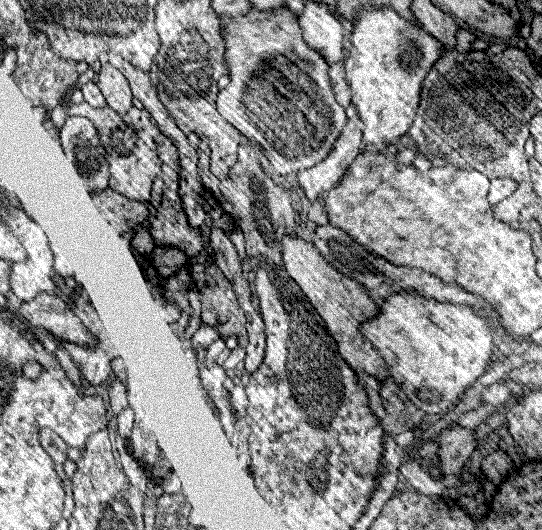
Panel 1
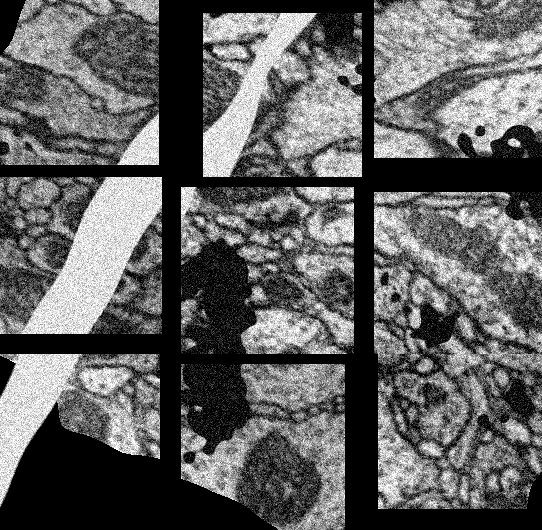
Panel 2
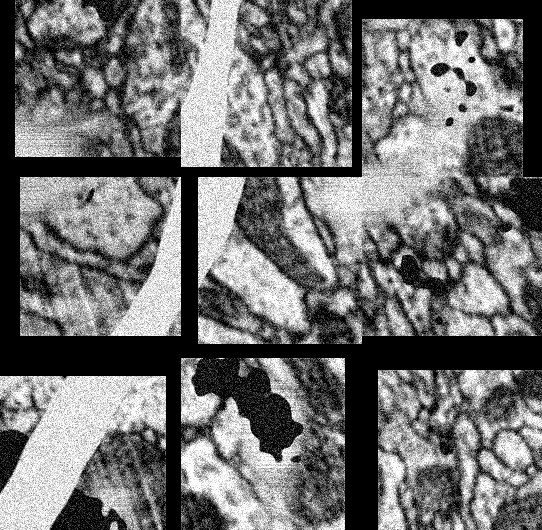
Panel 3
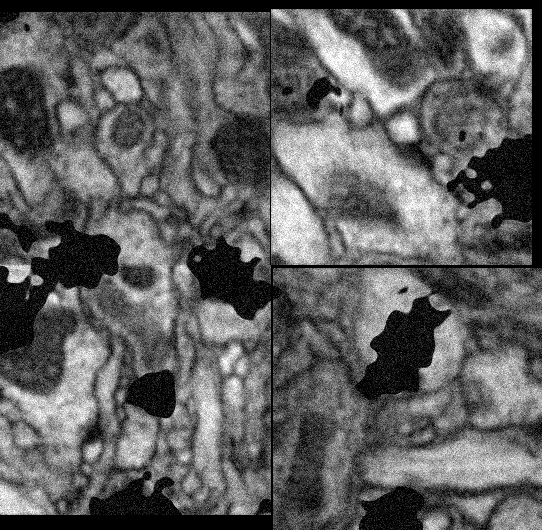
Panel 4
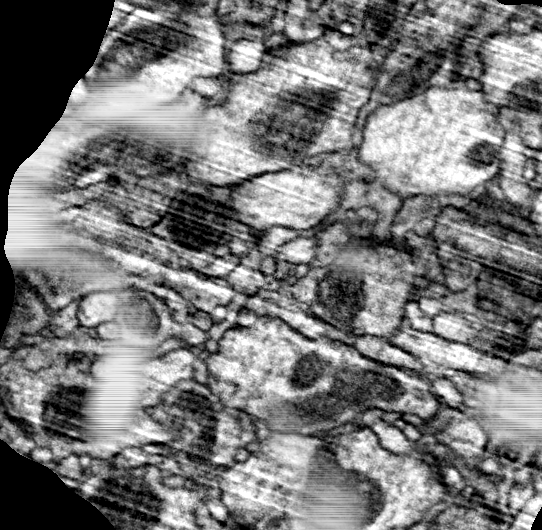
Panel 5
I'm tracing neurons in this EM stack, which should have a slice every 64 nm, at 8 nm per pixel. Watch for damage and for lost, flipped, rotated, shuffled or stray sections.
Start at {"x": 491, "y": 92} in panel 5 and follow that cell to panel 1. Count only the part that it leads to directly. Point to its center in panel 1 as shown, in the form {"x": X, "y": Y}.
{"x": 540, "y": 423}

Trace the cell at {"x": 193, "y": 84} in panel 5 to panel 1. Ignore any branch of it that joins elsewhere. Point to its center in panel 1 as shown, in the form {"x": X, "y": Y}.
{"x": 325, "y": 176}

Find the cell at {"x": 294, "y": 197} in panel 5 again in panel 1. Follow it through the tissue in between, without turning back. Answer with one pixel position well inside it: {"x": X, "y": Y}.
{"x": 342, "y": 302}

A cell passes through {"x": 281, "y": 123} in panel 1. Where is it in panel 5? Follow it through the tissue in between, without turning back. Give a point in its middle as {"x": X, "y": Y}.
{"x": 74, "y": 154}

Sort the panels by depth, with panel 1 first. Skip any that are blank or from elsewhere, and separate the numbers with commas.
1, 3, 2, 4, 5

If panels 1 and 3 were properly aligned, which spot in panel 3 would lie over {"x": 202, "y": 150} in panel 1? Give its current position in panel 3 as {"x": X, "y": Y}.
{"x": 414, "y": 411}

